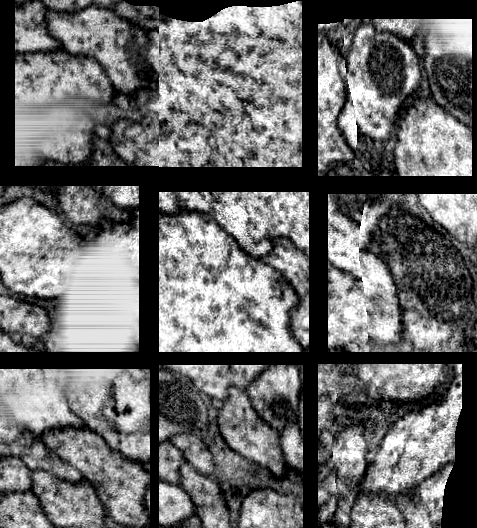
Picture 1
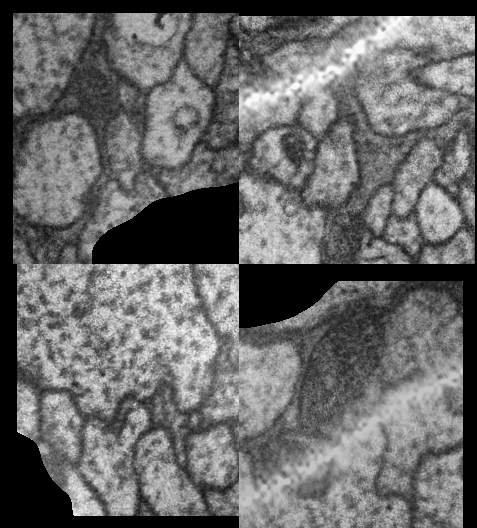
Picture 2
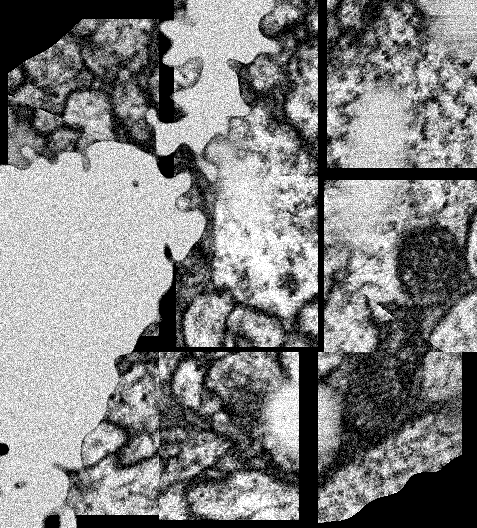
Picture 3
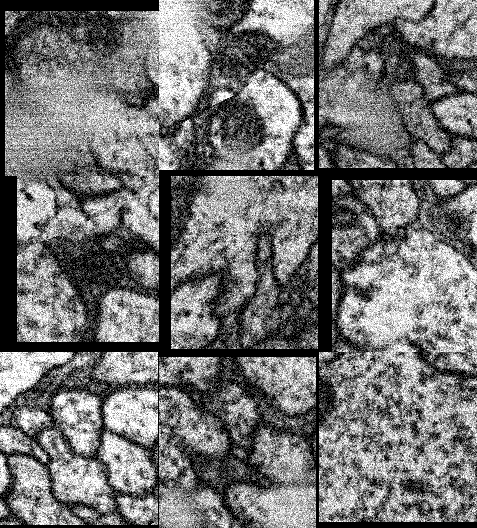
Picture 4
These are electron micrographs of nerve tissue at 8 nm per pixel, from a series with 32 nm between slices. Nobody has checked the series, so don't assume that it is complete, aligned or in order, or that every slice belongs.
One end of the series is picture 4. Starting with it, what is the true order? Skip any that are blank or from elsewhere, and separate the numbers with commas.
4, 2, 3, 1

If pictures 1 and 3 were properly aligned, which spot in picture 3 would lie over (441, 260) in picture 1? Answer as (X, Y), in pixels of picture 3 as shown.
(389, 384)

